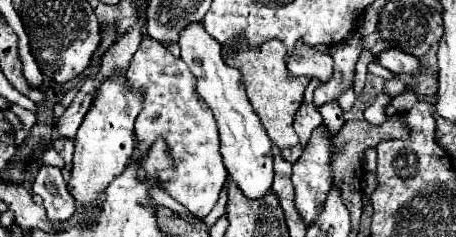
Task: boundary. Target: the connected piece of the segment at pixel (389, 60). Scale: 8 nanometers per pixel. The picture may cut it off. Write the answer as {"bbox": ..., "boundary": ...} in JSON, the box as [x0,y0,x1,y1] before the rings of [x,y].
{"bbox":[377,50,423,76],"boundary":[[[385,50],[383,54],[377,56],[379,58],[379,64],[385,66],[387,70],[395,72],[395,74],[409,74],[409,76],[415,76],[423,70],[419,58],[411,56],[411,54],[403,54],[401,50]]]}

